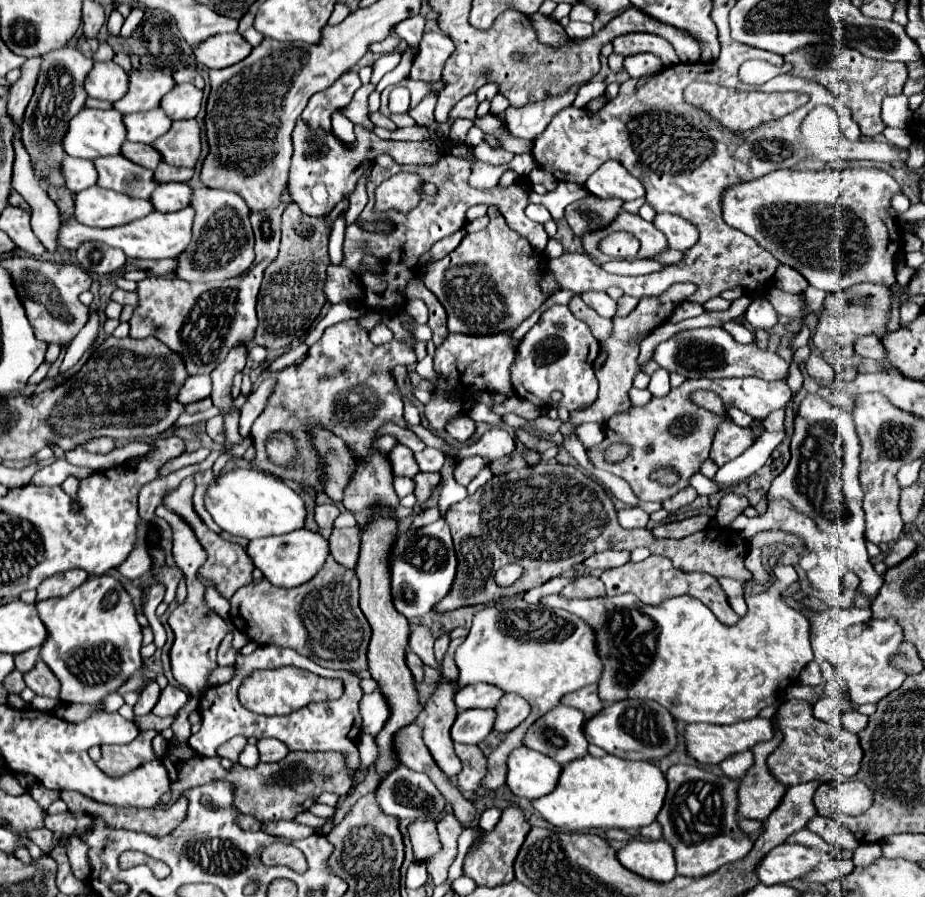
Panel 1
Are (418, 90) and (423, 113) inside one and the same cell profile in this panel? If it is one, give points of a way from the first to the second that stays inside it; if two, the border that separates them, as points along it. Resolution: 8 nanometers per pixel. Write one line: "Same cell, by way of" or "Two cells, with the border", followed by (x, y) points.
Two cells, with the border (410, 110), (415, 109), (429, 94), (438, 95)

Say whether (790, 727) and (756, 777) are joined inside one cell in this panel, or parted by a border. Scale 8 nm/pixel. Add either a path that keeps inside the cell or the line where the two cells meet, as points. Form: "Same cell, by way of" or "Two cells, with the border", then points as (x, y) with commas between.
Two cells, with the border (775, 728), (781, 731), (782, 740), (777, 749), (768, 755), (766, 763), (771, 774), (788, 787)

